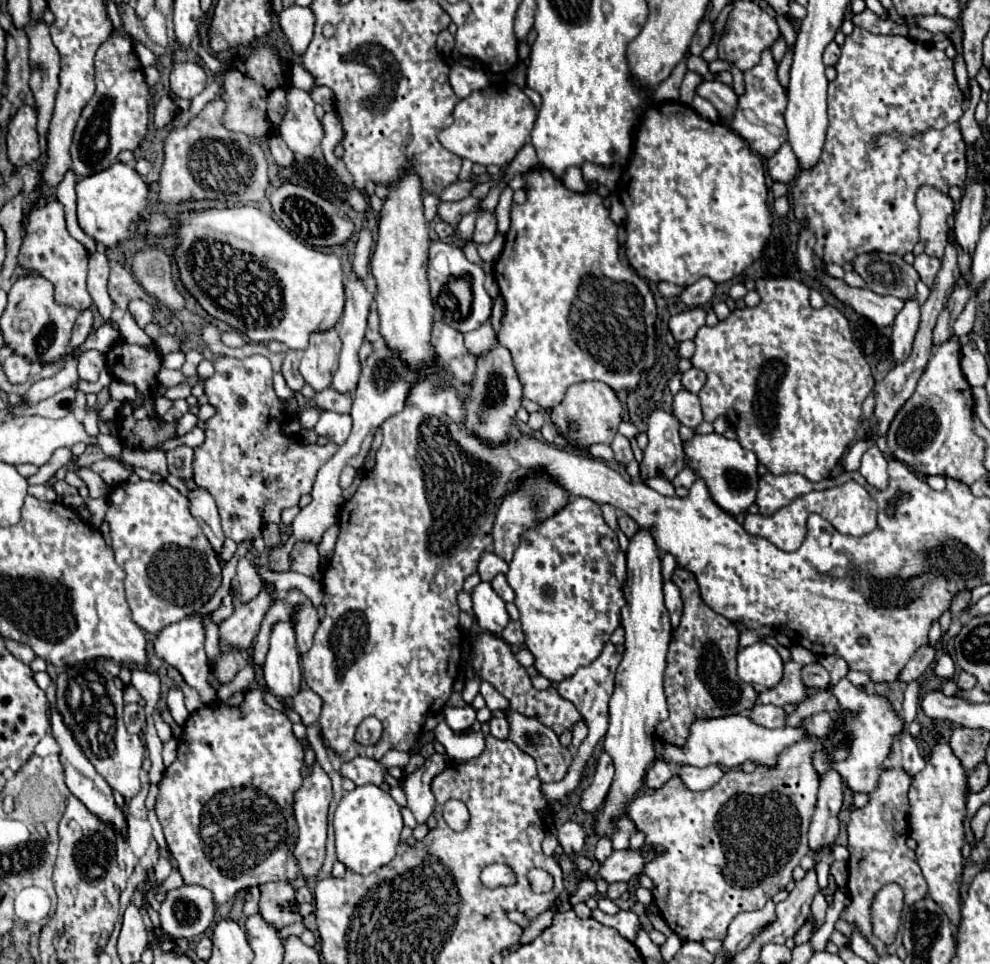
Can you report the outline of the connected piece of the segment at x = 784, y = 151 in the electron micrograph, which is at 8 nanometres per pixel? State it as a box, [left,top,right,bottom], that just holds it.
[766,143,800,183]

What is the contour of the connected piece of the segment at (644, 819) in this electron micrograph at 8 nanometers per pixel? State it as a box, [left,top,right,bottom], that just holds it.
[628,741,820,941]

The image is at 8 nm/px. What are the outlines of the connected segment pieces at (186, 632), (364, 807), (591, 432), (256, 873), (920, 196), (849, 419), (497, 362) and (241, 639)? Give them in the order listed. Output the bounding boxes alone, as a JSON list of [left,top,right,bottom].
[[154,617,216,705],[332,785,400,875],[550,381,624,449],[156,691,304,905],[916,187,954,259],[692,277,872,481],[466,345,522,445],[220,589,274,651]]

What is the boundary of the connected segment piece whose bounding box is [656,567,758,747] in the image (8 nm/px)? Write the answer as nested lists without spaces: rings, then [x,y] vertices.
[[[678,567],[672,581],[682,591],[684,613],[680,625],[672,633],[668,649],[668,667],[664,675],[664,691],[668,697],[670,717],[656,725],[656,739],[684,747],[688,741],[688,727],[692,719],[714,719],[724,715],[738,715],[750,711],[758,699],[758,693],[752,685],[744,683],[736,675],[736,655],[738,655],[738,627],[714,613],[700,597],[700,587],[696,577]]]

